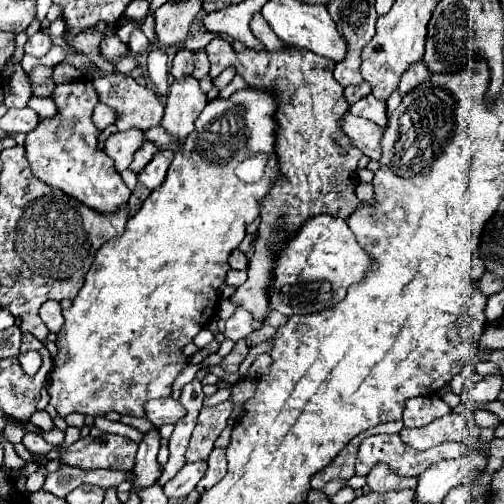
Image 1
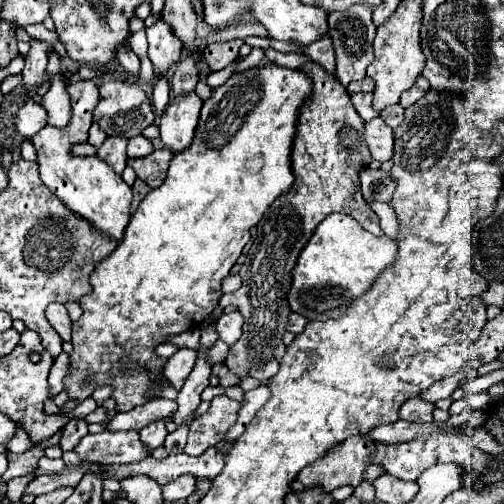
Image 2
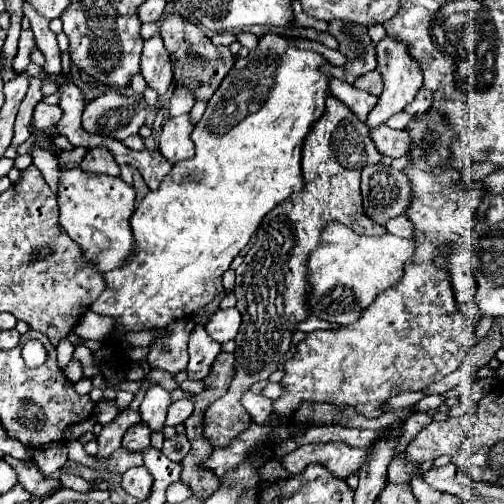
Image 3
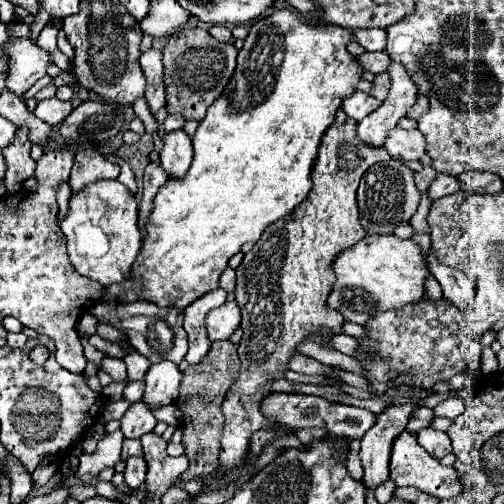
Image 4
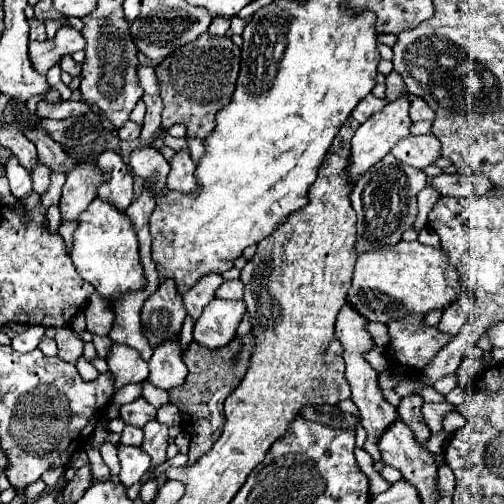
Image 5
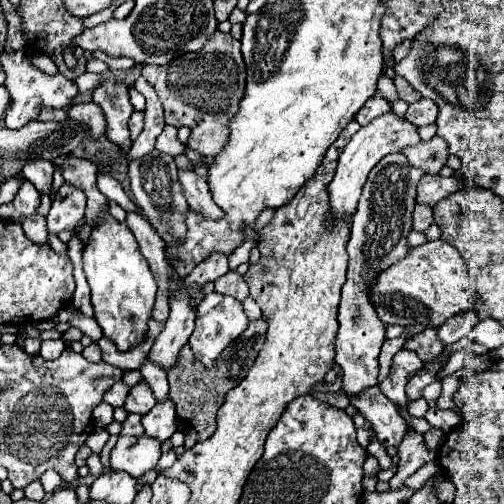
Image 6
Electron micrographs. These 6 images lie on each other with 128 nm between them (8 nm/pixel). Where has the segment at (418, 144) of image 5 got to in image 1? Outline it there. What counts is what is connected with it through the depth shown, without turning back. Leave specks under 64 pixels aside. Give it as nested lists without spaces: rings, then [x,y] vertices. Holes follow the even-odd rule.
[[[350,112],[340,120],[340,128],[362,154],[366,154],[370,160],[380,158],[380,140],[384,132],[382,128],[376,128],[370,120],[352,116]]]

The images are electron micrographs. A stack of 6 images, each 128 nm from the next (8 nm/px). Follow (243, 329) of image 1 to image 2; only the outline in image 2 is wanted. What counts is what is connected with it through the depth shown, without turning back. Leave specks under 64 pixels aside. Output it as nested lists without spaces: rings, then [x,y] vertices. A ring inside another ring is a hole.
[[[234,310],[230,314],[222,314],[216,324],[220,340],[224,340],[226,344],[232,346],[242,336],[242,324],[244,324],[244,318],[238,310]]]

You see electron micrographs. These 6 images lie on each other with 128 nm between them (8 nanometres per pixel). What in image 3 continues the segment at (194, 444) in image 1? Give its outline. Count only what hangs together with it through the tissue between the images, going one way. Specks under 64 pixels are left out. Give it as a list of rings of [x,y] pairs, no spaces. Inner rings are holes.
[[[328,96],[324,114],[312,124],[312,128],[310,128],[310,132],[304,140],[304,148],[302,148],[304,188],[300,192],[294,192],[288,200],[284,200],[282,204],[278,204],[276,208],[272,208],[264,216],[262,224],[256,232],[256,242],[252,244],[252,248],[244,256],[242,266],[236,268],[234,294],[238,298],[236,308],[242,314],[242,326],[240,326],[240,332],[236,336],[236,352],[234,352],[234,356],[236,356],[236,360],[234,360],[236,376],[234,376],[228,392],[224,396],[220,396],[204,412],[202,428],[204,428],[204,438],[210,444],[218,444],[218,446],[228,444],[228,440],[232,440],[244,428],[248,428],[250,416],[248,416],[248,412],[244,412],[244,406],[240,404],[240,396],[254,382],[268,378],[278,368],[278,358],[282,358],[288,352],[290,338],[292,338],[292,332],[296,330],[296,324],[302,322],[304,318],[308,318],[310,312],[308,312],[308,306],[304,304],[304,298],[308,296],[306,262],[308,262],[310,250],[320,242],[320,232],[324,230],[324,224],[328,224],[328,220],[340,220],[342,224],[348,224],[354,232],[360,232],[360,234],[384,234],[386,232],[386,226],[374,222],[372,218],[368,218],[364,214],[362,196],[360,196],[360,172],[362,172],[362,168],[370,166],[370,164],[378,164],[380,160],[382,160],[382,156],[376,150],[376,146],[372,144],[370,130],[366,128],[366,124],[362,124],[358,120],[358,116],[346,104],[342,104],[338,98]]]

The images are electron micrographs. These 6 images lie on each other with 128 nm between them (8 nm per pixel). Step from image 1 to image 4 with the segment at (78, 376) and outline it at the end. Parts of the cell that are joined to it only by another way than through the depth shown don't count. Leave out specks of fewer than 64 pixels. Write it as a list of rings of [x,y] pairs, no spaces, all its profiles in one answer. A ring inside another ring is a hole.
[[[274,10],[274,14],[250,26],[250,34],[238,52],[238,66],[224,88],[224,96],[220,94],[220,98],[212,102],[192,138],[192,166],[184,178],[168,178],[156,194],[152,214],[146,222],[142,250],[130,268],[130,282],[108,286],[102,296],[104,302],[132,304],[148,300],[160,308],[170,306],[184,310],[192,300],[218,288],[222,270],[242,244],[260,240],[268,224],[284,218],[306,200],[312,188],[312,164],[324,130],[332,124],[344,96],[356,92],[356,84],[364,72],[346,50],[350,36],[354,40],[348,28],[304,24],[296,10]]]

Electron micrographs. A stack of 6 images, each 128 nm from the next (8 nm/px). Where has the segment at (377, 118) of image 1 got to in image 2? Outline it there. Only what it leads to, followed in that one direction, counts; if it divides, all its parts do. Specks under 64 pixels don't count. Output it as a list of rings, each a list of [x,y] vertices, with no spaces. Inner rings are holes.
[[[360,92],[360,94],[350,94],[350,98],[352,98],[352,104],[354,104],[356,112],[362,116],[362,120],[368,122],[368,120],[380,116],[380,112],[374,110],[374,106],[372,106],[372,94]]]

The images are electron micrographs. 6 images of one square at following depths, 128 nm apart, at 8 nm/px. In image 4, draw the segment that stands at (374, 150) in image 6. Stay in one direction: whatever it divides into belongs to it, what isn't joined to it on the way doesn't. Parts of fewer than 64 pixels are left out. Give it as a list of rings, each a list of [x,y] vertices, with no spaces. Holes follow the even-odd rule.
[[[390,62],[386,70],[392,78],[392,86],[388,92],[388,98],[382,102],[378,110],[374,110],[370,116],[366,116],[358,124],[358,136],[362,142],[372,146],[382,146],[384,136],[396,128],[398,120],[408,114],[412,104],[416,102],[418,88],[412,84],[412,78],[408,76],[406,68],[400,62]]]

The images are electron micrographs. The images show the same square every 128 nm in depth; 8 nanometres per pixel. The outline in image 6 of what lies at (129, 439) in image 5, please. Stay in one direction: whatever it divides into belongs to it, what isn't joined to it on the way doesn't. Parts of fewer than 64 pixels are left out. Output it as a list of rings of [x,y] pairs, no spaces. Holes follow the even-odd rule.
[[[128,414],[126,422],[122,424],[121,435],[124,436],[144,436],[144,426],[140,422],[140,416]]]

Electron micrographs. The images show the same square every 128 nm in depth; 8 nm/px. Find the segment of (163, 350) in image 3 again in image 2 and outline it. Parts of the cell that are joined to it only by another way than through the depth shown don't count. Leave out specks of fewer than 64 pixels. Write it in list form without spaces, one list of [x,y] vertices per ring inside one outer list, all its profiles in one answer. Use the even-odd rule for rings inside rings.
[[[180,348],[172,358],[166,360],[166,366],[164,366],[164,374],[172,382],[176,392],[180,392],[190,370],[192,370],[192,350],[186,350],[186,348]]]

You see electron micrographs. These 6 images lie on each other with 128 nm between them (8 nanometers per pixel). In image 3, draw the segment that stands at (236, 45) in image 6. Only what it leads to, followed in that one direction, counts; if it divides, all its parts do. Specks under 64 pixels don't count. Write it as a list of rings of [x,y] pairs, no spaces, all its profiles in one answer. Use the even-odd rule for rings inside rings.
[[[170,12],[160,26],[160,34],[164,38],[164,46],[170,52],[172,64],[174,64],[174,78],[176,84],[184,84],[188,88],[194,90],[196,100],[210,100],[210,96],[216,92],[216,88],[220,86],[222,78],[230,72],[230,68],[234,66],[234,58],[230,54],[228,48],[224,46],[214,46],[210,42],[210,38],[202,32],[200,26],[188,22],[184,16],[180,16],[178,12]]]

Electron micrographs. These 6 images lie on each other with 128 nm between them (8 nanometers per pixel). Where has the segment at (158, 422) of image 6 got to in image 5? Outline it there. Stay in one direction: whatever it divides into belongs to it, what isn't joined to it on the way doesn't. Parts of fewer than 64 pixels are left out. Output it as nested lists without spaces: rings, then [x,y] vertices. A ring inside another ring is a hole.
[[[150,420],[144,426],[144,442],[140,446],[150,458],[152,458],[152,468],[158,468],[164,464],[166,458],[166,448],[168,448],[168,426],[158,424],[156,420]]]

